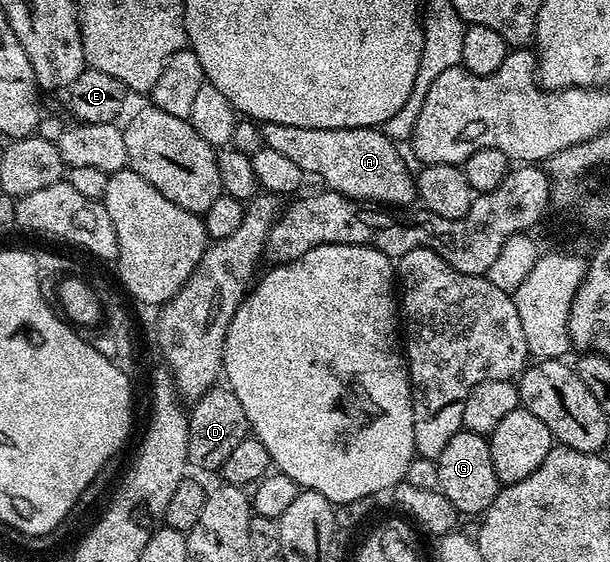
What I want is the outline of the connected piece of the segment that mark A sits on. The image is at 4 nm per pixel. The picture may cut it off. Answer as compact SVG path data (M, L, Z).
M284 122L262 124L262 142L265 147L285 154L291 162L300 166L303 174L315 172L322 176L327 189L353 200L361 200L379 206L410 206L415 203L418 185L415 173L410 173L404 157L398 153L399 145L387 138L381 127L376 128L309 128L308 126L284 126Z

